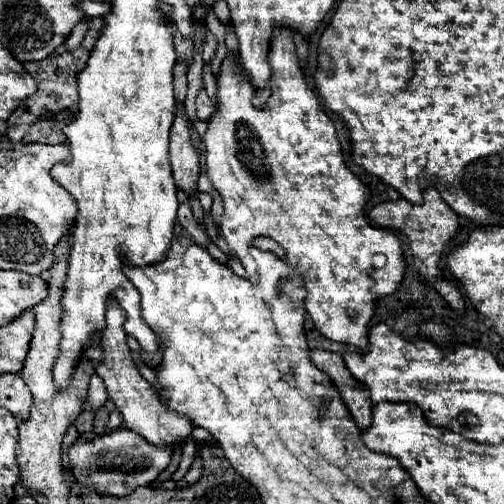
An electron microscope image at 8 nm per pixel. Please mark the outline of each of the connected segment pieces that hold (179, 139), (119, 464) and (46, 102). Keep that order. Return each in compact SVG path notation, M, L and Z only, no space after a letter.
M175 103L175 119L171 127L171 141L169 141L169 157L173 167L175 183L187 193L197 195L197 179L199 179L199 155L191 143L189 119L185 115L185 107Z
M115 429L109 435L91 441L77 441L69 447L69 459L77 481L101 495L113 497L125 497L133 489L153 483L169 467L171 455L171 447L155 447L139 437L139 433L127 429Z
M79 47L75 51L53 53L51 57L37 63L35 61L25 63L25 69L35 77L39 89L35 95L27 97L23 105L7 119L7 137L13 145L29 145L29 143L57 145L67 141L63 133L63 125L67 125L67 119L73 121L75 113L79 113L79 107L77 107L79 95L77 95L75 77L79 71L83 71L87 57L89 57L89 51Z

